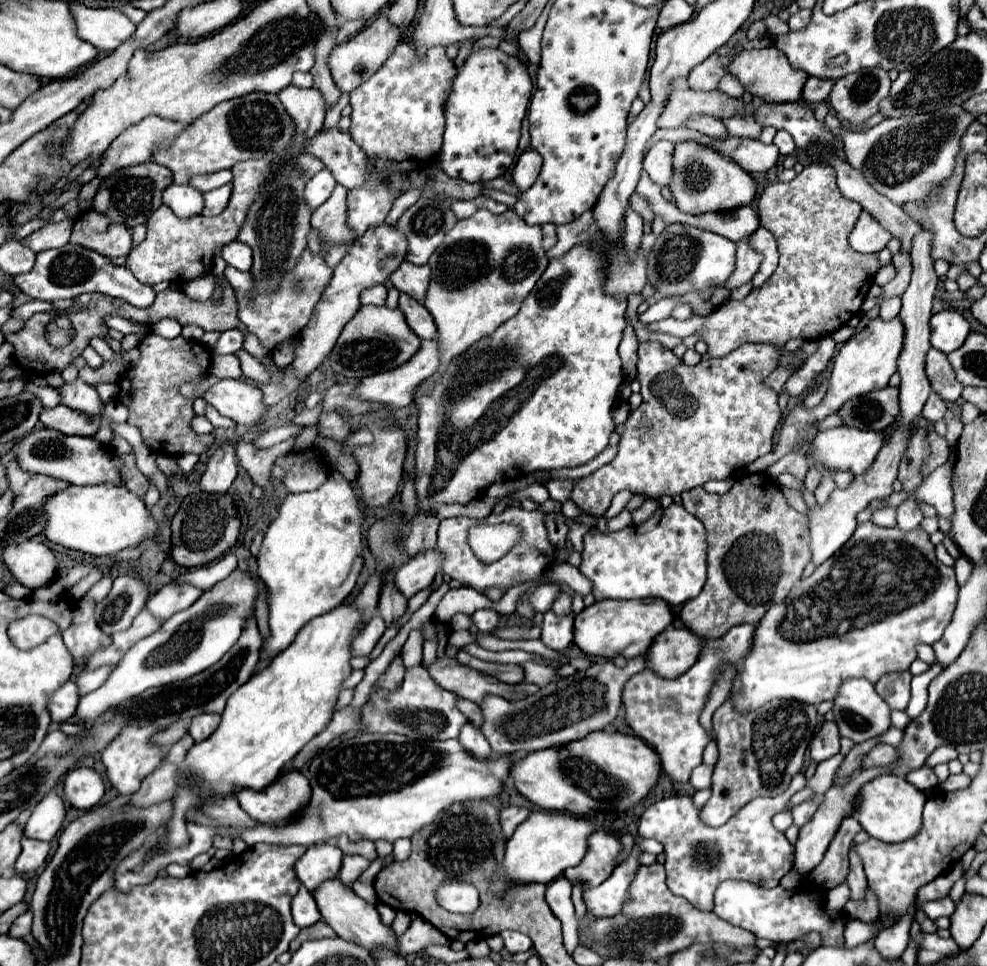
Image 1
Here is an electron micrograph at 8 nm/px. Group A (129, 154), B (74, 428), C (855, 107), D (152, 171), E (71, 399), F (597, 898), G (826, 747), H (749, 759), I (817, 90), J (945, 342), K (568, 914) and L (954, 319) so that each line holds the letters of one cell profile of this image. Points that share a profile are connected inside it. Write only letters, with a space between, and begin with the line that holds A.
A
B
C
D
E
F
G
H
I
J L
K

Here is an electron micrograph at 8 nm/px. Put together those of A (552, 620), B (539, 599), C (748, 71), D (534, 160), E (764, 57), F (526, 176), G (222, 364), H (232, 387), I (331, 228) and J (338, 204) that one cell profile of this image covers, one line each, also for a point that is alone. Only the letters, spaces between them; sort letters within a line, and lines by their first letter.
A
B
C E
D F
G
H
I J

